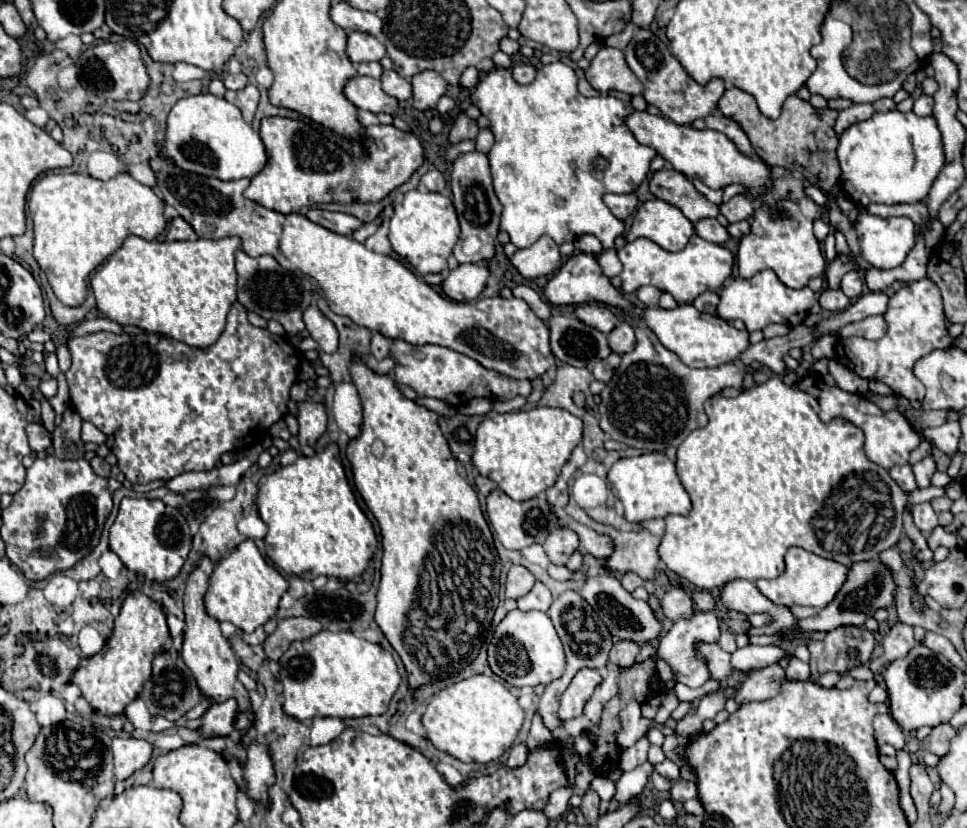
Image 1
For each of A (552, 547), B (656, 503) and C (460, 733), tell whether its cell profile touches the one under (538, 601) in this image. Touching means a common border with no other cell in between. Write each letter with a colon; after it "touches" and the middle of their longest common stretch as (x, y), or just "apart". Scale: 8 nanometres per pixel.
A: apart
B: apart
C: apart

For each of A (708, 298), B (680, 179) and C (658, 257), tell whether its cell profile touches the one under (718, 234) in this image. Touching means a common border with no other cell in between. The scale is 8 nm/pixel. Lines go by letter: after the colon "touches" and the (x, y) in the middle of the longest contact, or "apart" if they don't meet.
A: apart
B: touches (704, 217)
C: touches (706, 239)

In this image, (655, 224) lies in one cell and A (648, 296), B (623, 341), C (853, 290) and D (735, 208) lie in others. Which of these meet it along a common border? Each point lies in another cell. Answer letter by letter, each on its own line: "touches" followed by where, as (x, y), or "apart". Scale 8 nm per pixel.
A: apart
B: apart
C: apart
D: apart

